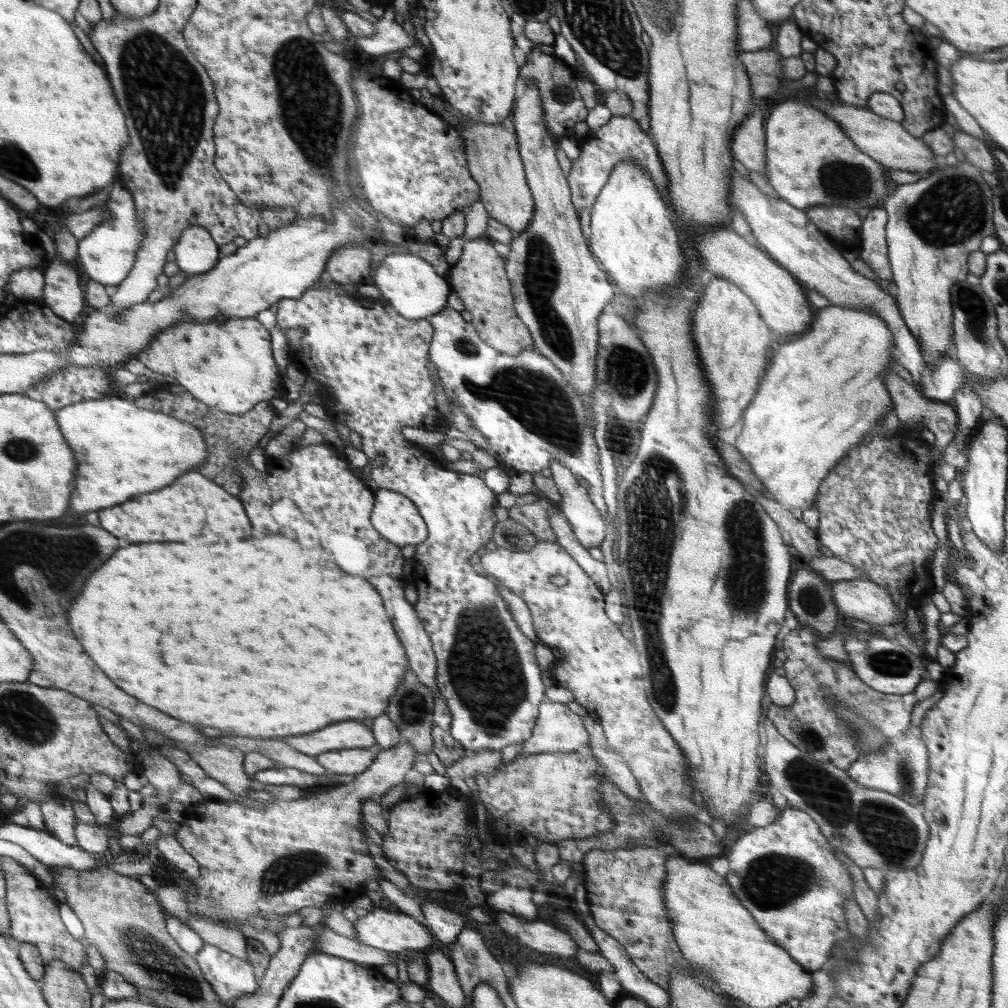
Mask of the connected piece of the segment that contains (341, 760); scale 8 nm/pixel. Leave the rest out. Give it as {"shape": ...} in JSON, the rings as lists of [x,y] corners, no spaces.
{"shape":[[[376,747],[343,749],[323,753],[316,761],[335,774],[357,775],[368,770],[380,752]]]}

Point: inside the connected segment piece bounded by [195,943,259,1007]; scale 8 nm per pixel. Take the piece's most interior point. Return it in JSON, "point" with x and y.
{"point":[231,978]}

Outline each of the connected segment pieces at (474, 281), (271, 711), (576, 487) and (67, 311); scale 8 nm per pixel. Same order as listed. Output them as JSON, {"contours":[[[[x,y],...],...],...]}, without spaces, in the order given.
{"contours":[[[[486,237],[472,239],[464,243],[462,255],[456,264],[451,266],[448,274],[450,286],[462,300],[465,311],[470,314],[471,323],[477,329],[481,340],[492,346],[498,352],[516,356],[526,348],[535,348],[529,327],[517,315],[515,297],[508,278],[506,260],[501,256]]],[[[316,530],[310,538],[290,540],[284,536],[264,536],[232,542],[226,546],[212,544],[208,546],[208,550],[206,538],[198,538],[196,542],[188,544],[170,540],[136,542],[126,548],[120,548],[114,560],[106,560],[106,568],[98,568],[98,572],[90,576],[86,592],[82,592],[78,604],[72,606],[74,608],[70,608],[70,620],[74,620],[74,632],[78,632],[77,640],[82,640],[82,644],[86,644],[85,653],[98,660],[98,668],[102,668],[102,672],[105,672],[114,684],[118,684],[118,688],[126,688],[126,693],[130,692],[130,696],[138,696],[137,700],[142,700],[144,704],[154,704],[154,708],[162,708],[162,712],[170,712],[170,716],[178,716],[178,720],[212,726],[228,732],[230,736],[284,738],[292,734],[308,734],[308,730],[320,730],[340,720],[377,718],[387,710],[388,698],[396,692],[400,678],[408,670],[404,646],[400,644],[394,632],[390,614],[382,606],[380,594],[364,578],[350,576],[344,570],[340,570],[330,558],[330,554],[318,544]]],[[[554,460],[549,468],[561,496],[559,512],[567,518],[578,542],[587,548],[604,547],[605,523],[597,506],[588,498],[588,488],[582,487],[575,474],[561,462]]],[[[52,257],[44,274],[43,302],[58,316],[71,323],[84,308],[84,292],[80,288],[80,276],[76,270],[62,266],[66,261]]]]}

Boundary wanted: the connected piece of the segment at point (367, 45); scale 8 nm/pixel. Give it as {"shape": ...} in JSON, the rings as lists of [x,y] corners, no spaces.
{"shape":[[[387,6],[384,15],[377,22],[372,23],[374,23],[375,34],[351,38],[358,52],[365,52],[371,56],[384,55],[417,44],[415,34],[409,35],[404,30],[392,6]]]}

